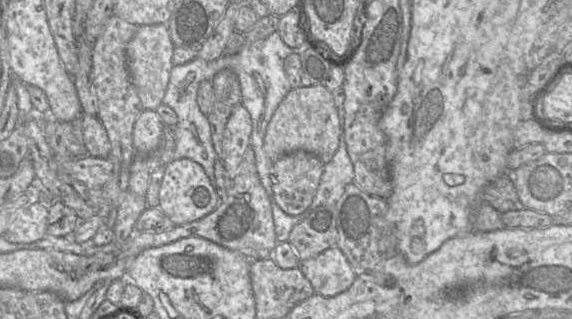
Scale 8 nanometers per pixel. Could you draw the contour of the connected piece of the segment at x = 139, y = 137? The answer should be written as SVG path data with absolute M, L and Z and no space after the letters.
M143 109L133 127L133 146L137 155L148 155L159 146L164 125L156 111Z

